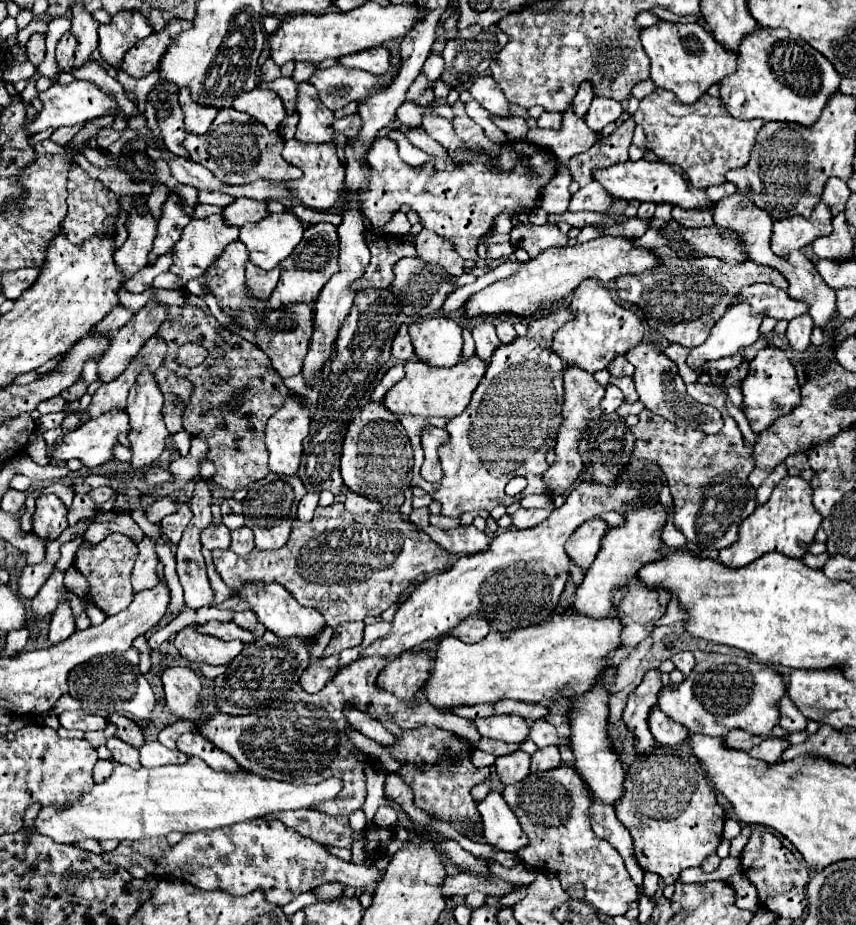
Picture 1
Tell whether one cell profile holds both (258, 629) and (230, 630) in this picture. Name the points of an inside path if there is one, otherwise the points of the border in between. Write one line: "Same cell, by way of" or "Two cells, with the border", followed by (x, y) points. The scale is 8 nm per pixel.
Two cells, with the border (233, 621), (234, 623), (236, 623), (236, 625), (238, 625), (238, 627), (245, 629), (247, 632), (253, 633), (253, 636), (257, 640)

